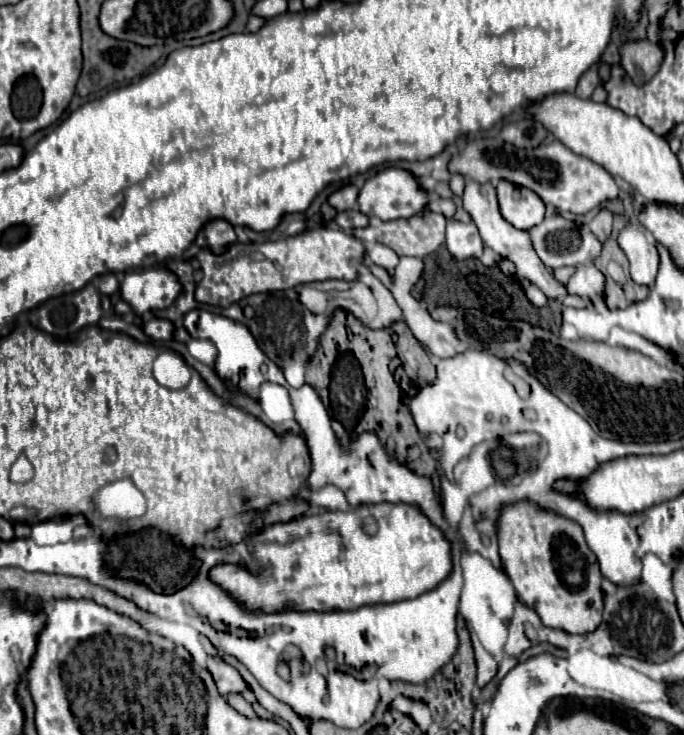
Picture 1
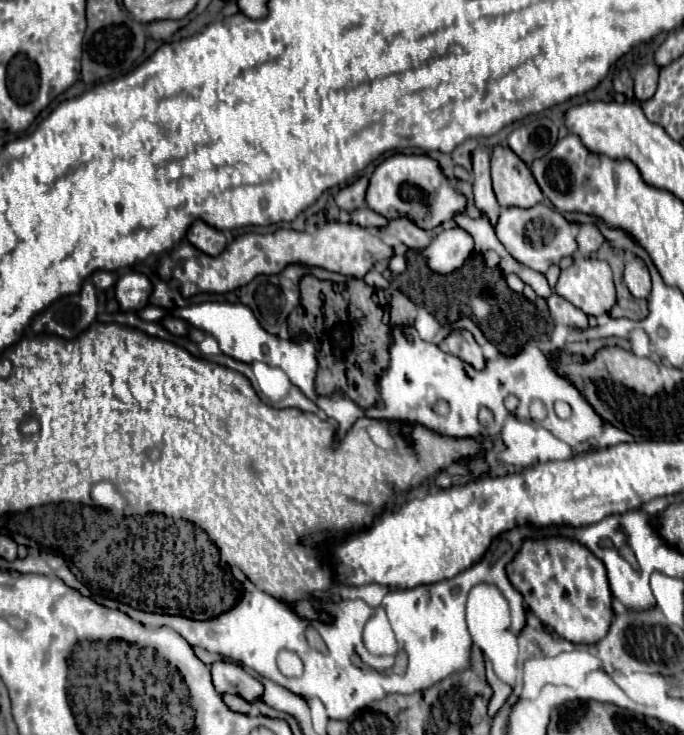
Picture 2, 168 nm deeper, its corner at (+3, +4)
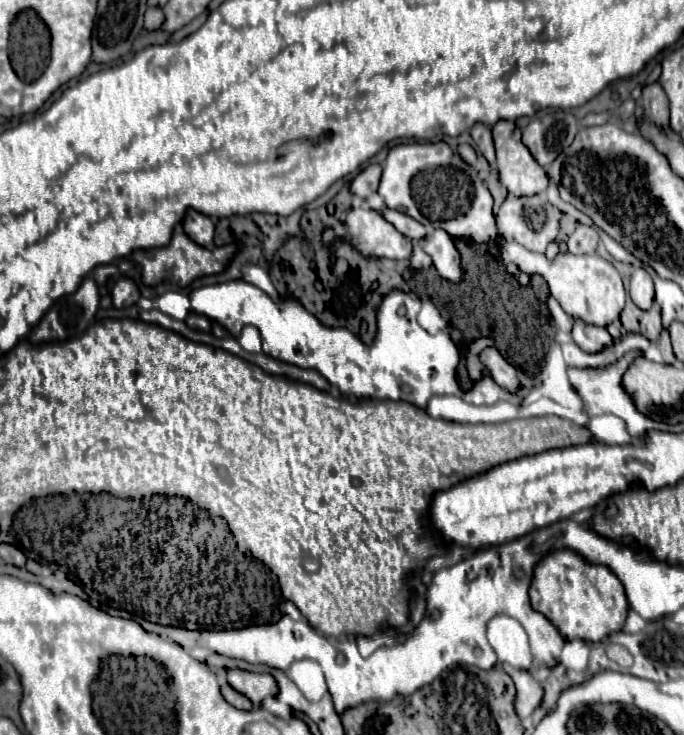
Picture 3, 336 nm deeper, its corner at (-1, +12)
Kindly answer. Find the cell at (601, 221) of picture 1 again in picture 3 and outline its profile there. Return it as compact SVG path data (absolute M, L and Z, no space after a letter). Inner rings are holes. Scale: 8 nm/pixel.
M578 224L574 234L568 238L568 252L572 254L594 254L598 246L598 232L592 226Z

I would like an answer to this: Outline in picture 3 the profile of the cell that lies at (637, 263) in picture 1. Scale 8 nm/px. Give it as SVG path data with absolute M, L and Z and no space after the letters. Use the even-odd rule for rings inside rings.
M638 268L630 280L630 298L640 310L650 310L654 302L654 284L646 270Z

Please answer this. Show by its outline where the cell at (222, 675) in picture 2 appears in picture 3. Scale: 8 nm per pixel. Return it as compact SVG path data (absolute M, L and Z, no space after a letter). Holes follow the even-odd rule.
M228 670L228 684L252 700L252 704L260 704L266 696L276 696L278 686L270 674L254 674L246 670Z

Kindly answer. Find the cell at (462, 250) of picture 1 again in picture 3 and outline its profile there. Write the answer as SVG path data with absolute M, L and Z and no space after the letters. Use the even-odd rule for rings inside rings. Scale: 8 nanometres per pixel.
M434 230L424 240L424 250L432 256L434 266L438 274L448 282L460 282L462 280L462 268L460 268L460 254L454 248L452 236L446 232Z

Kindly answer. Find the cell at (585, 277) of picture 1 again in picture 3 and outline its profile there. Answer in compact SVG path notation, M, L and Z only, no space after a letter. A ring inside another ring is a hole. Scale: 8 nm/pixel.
M508 242L500 246L502 260L514 262L522 272L526 274L540 274L546 278L550 286L550 294L558 300L562 310L572 320L582 320L584 324L602 326L606 328L614 320L620 318L620 312L624 308L624 286L618 270L598 256L574 256L574 254L558 254L552 262L546 260L544 254L526 250L518 242Z

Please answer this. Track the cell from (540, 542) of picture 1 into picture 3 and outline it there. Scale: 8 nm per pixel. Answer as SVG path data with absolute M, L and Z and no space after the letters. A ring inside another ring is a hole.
M570 550L552 552L536 566L530 600L532 608L544 614L566 640L594 644L602 642L612 632L620 632L630 610L620 580L616 580L608 568L592 568L592 564L584 564L584 560Z

